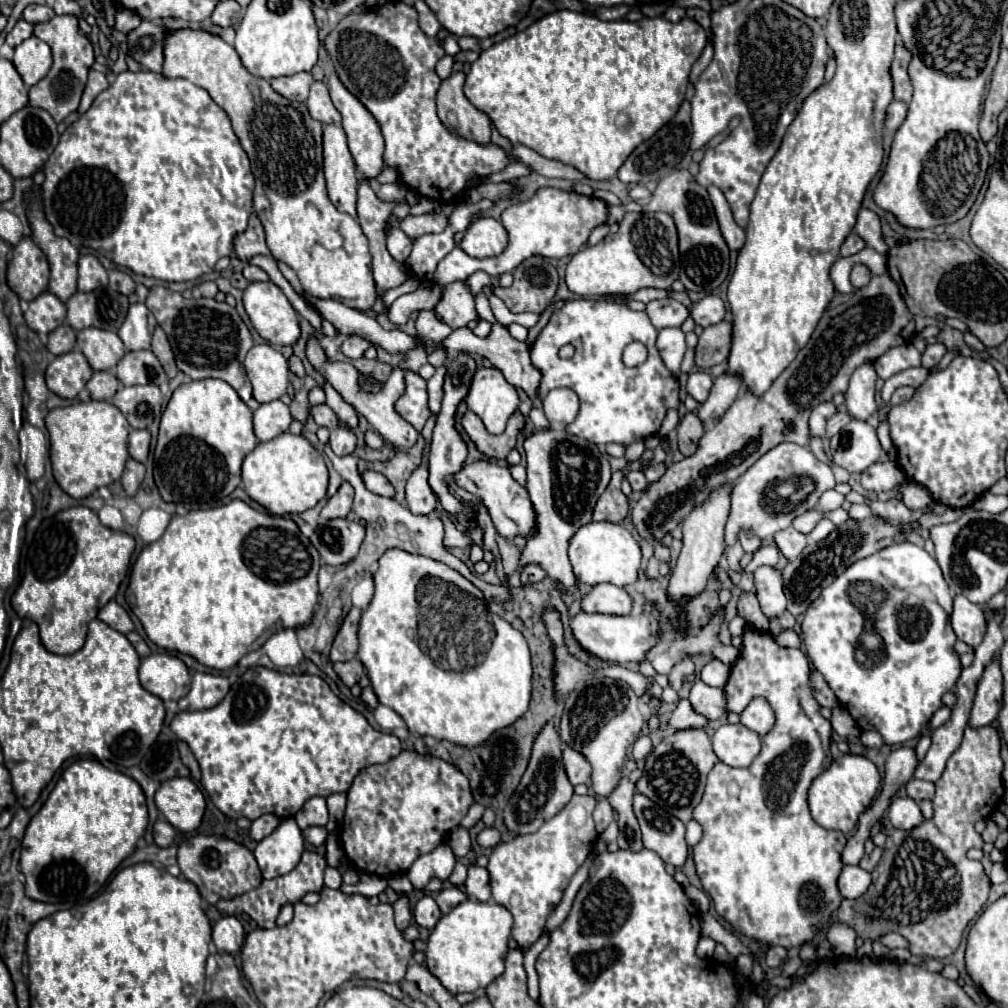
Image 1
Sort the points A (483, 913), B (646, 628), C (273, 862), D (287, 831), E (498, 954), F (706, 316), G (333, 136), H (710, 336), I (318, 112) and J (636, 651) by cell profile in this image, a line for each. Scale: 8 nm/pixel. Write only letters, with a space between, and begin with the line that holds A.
A E
B J
C D
F
G
H
I

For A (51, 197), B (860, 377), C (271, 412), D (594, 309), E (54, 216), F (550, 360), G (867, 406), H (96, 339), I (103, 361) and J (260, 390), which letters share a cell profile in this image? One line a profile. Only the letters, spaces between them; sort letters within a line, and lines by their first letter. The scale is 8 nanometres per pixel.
A E
B G
C
D F
H I
J

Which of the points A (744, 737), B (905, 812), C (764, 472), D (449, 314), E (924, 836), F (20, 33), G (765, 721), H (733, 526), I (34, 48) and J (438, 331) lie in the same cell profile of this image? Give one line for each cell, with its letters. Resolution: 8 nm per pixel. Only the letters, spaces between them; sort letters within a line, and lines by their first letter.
A
B
C H
D
E
F
G
I
J

